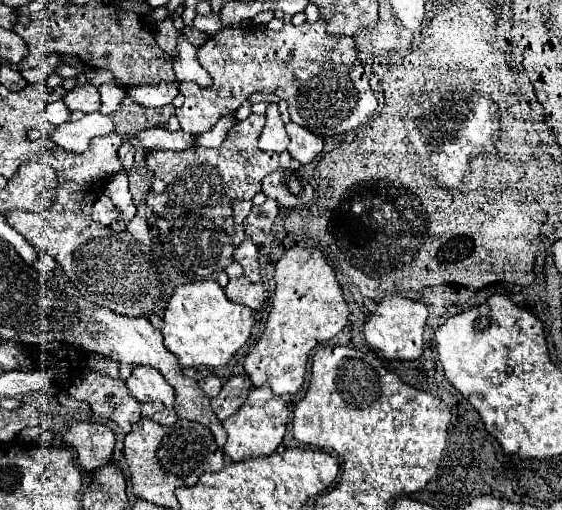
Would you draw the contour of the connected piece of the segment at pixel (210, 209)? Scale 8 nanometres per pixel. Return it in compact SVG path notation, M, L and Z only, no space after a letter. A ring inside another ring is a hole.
M251 113L245 121L239 121L223 141L219 149L205 149L205 147L189 147L185 151L151 151L147 155L147 169L151 171L151 187L145 197L145 205L157 217L175 219L179 215L203 215L211 219L215 225L223 225L227 217L233 213L233 201L237 199L253 199L261 191L261 179L279 167L279 155L267 153L257 147L257 139L265 127L265 115Z

